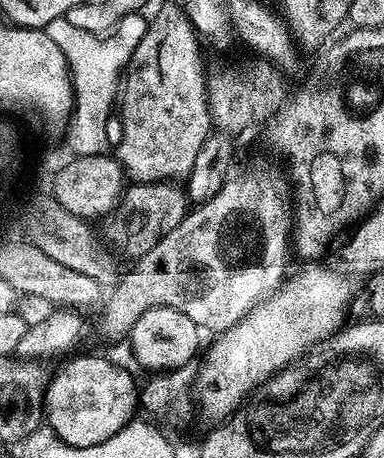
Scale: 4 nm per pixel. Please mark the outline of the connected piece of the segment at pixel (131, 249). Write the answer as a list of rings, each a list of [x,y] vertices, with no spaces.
[[[131,182],[123,190],[120,198],[120,209],[126,219],[118,215],[110,223],[110,235],[116,242],[126,239],[126,255],[130,261],[136,261],[148,249],[152,249],[159,241],[184,221],[188,212],[186,192],[173,182],[138,183]]]

